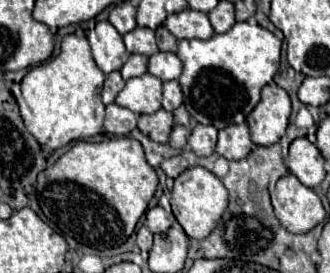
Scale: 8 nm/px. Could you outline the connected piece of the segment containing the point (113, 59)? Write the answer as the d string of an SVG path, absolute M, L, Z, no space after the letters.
M99 21L95 25L95 29L89 33L89 43L91 43L93 59L103 73L121 69L129 57L123 45L123 37L109 21Z

